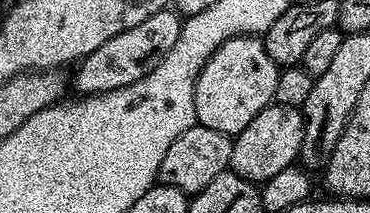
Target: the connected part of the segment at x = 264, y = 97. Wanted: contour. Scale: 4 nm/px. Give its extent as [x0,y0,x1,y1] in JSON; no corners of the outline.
[194,36,280,135]

